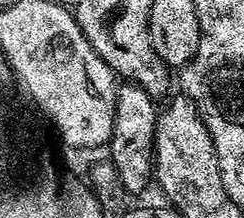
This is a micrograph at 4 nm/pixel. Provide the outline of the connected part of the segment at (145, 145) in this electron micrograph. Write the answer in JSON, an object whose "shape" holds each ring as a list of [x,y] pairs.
{"shape":[[[122,84],[118,86],[116,96],[116,112],[114,113],[114,127],[108,143],[109,161],[119,172],[127,195],[142,194],[149,188],[150,182],[155,181],[154,173],[154,141],[160,110],[155,99],[142,86]]]}

